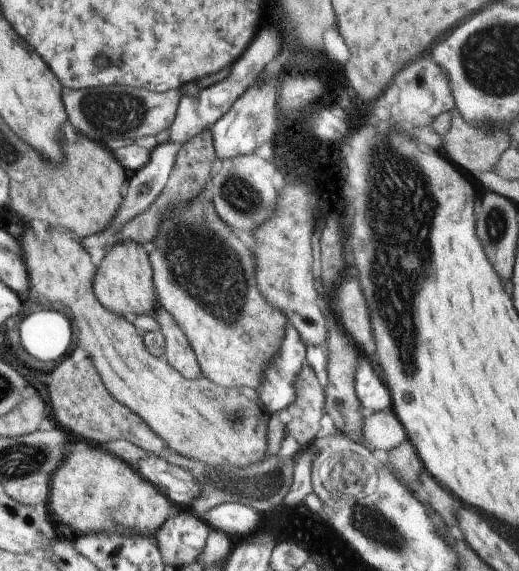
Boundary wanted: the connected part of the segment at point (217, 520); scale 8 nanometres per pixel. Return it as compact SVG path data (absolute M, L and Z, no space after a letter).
M235 502L219 504L210 512L204 512L200 518L211 529L220 530L228 536L248 534L250 530L260 526L258 524L260 516L256 510L252 510L252 506L244 506L242 503Z

